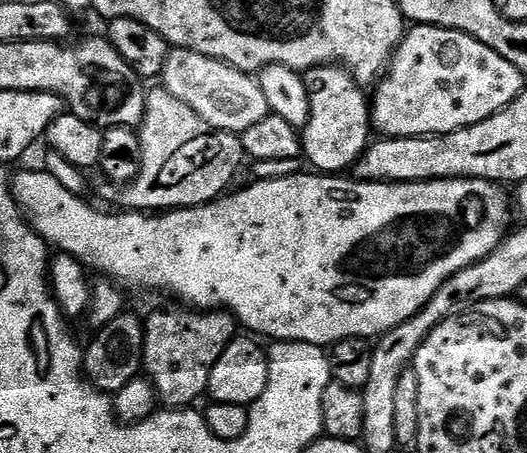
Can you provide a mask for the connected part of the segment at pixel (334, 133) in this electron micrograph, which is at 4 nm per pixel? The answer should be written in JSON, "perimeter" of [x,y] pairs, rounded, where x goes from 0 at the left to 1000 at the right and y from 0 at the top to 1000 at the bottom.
{"perimeter":[[[643,143],[590,148],[577,166],[588,258],[573,285],[573,342],[607,382],[653,382],[674,371],[702,313],[702,219],[674,170]]]}

